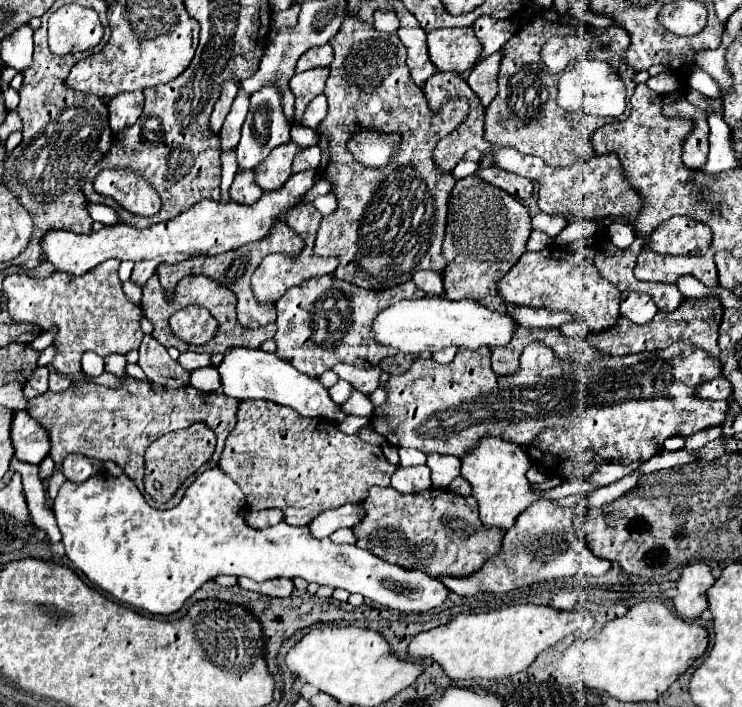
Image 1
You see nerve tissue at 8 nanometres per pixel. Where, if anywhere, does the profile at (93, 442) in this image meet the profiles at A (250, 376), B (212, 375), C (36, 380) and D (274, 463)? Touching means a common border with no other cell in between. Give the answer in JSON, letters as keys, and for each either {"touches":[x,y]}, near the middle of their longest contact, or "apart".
{"A":{"touches":[228,395]},"B":{"touches":[203,392]},"C":{"touches":[39,395]},"D":{"touches":[230,433]}}

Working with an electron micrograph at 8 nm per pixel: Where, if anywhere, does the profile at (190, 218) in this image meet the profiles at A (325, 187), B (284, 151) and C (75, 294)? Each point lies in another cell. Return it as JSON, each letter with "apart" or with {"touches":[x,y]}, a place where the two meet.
{"A":{"touches":[311,189]},"B":{"touches":[281,187]},"C":{"touches":[87,271]}}

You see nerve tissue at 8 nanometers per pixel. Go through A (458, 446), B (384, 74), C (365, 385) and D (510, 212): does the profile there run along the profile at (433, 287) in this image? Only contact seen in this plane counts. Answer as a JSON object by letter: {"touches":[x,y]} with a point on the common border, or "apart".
{"A":"apart","B":{"touches":[425,269]},"C":"apart","D":{"touches":[442,283]}}

